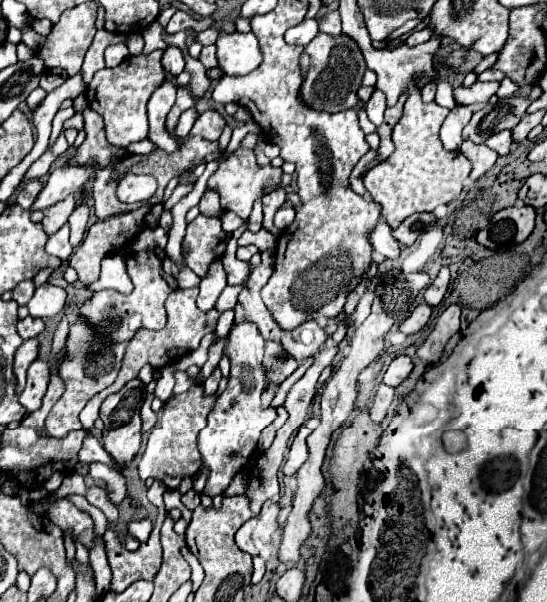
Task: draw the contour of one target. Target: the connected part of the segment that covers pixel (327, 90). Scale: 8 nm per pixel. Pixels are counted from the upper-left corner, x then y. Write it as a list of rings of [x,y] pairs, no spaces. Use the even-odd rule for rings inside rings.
[[[317,34],[305,46],[305,52],[301,56],[301,72],[303,72],[301,98],[315,110],[325,110],[325,112],[355,108],[359,102],[357,90],[361,88],[365,70],[367,70],[367,64],[363,62],[363,52],[359,50],[357,42],[351,40],[351,36]]]

